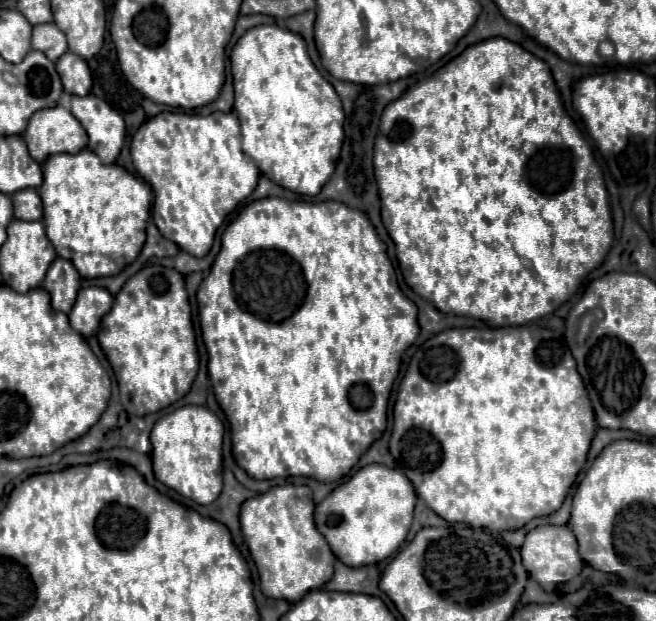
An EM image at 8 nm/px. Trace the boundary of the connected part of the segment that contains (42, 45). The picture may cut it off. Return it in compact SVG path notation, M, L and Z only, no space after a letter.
M53 22L33 26L33 40L31 46L35 50L41 50L51 62L55 62L61 54L67 52L67 38Z

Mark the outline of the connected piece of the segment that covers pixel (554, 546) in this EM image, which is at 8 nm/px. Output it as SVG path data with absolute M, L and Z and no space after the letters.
M553 524L537 526L531 532L527 532L525 542L521 546L521 560L529 576L535 582L539 582L545 590L553 590L557 584L575 578L583 568L583 560L577 554L577 540L573 532L567 526L553 526Z

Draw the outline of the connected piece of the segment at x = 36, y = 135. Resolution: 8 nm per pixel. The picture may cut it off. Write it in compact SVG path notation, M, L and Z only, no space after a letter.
M61 104L33 114L23 138L31 158L39 164L43 164L49 154L75 154L87 146L87 134L83 126Z

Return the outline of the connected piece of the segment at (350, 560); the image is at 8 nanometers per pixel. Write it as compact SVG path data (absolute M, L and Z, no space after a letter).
M369 464L359 468L347 482L339 484L321 504L317 504L315 524L343 564L377 564L389 558L407 538L415 498L413 484L405 474L383 464Z

